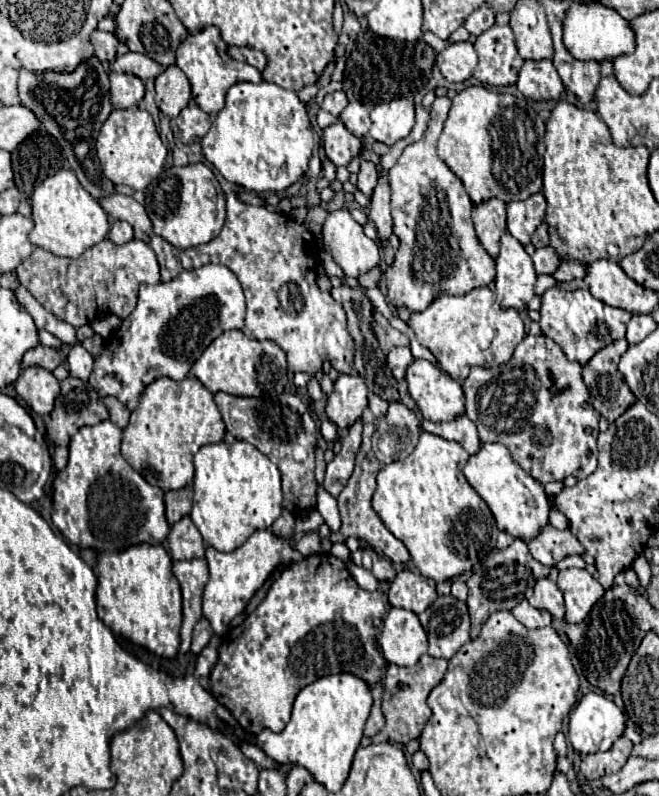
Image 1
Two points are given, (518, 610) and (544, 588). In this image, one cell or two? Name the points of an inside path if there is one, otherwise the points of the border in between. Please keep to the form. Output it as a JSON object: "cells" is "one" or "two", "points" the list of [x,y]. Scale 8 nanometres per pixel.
{"cells":"two","points":[[527,597],[528,602],[533,607],[549,611],[553,618]]}

